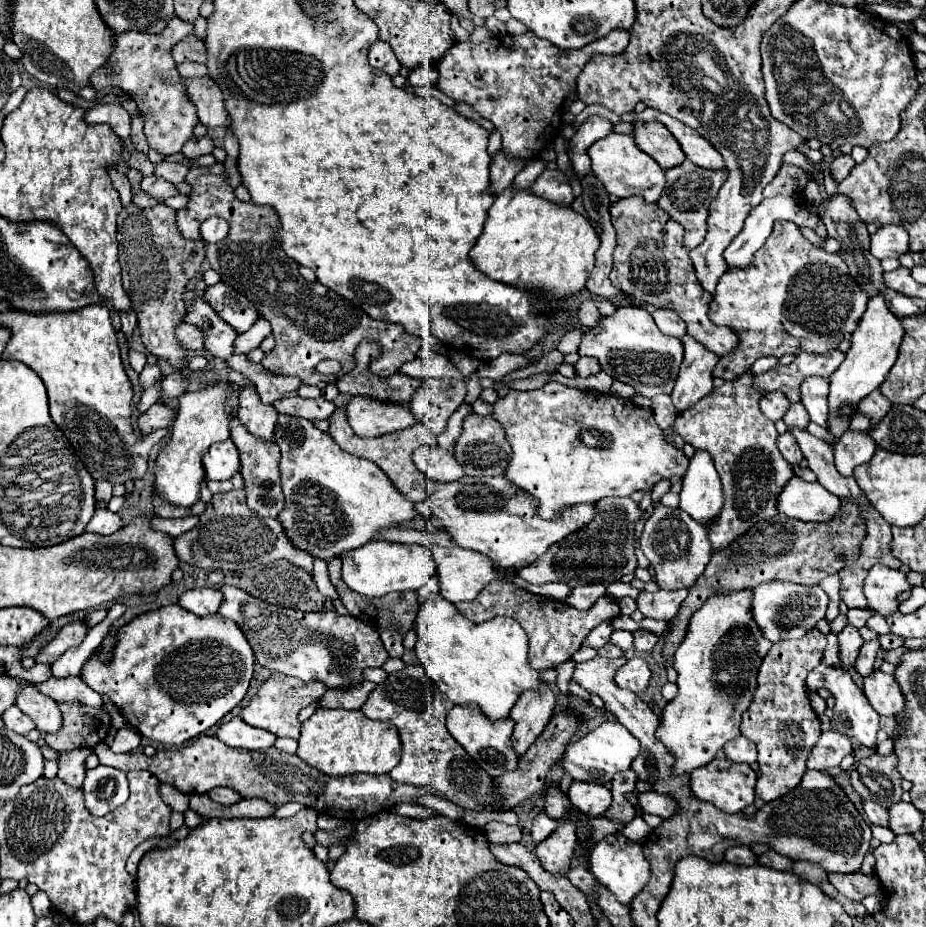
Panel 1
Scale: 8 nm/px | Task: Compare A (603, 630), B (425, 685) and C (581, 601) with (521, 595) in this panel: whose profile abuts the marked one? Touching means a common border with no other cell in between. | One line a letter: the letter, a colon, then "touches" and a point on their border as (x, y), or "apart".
A: touches (594, 627)
B: apart
C: touches (584, 609)

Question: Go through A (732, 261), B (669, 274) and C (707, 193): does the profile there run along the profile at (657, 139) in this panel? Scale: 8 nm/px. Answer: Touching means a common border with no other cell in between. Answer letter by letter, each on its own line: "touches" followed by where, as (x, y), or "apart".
A: apart
B: apart
C: touches (675, 165)

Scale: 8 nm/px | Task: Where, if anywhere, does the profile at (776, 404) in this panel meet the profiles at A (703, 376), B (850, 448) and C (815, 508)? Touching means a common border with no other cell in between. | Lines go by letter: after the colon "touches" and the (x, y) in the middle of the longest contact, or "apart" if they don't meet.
A: apart
B: apart
C: apart

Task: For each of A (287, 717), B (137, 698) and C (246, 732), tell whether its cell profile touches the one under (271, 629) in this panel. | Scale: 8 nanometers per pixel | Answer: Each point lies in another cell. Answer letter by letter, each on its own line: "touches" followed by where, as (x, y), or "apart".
A: touches (301, 678)
B: touches (242, 633)
C: apart

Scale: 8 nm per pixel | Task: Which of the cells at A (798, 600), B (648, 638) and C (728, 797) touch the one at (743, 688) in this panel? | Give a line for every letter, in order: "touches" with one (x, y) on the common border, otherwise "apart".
A: touches (755, 621)
B: apart
C: touches (702, 766)

